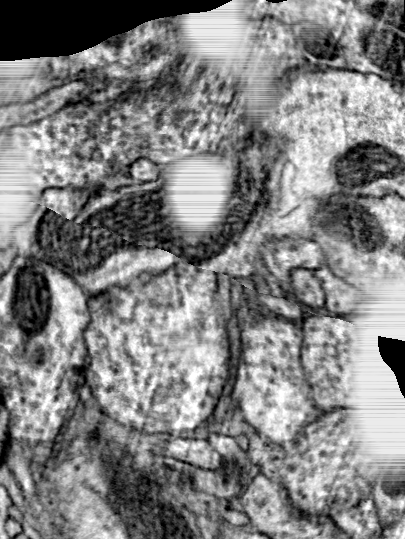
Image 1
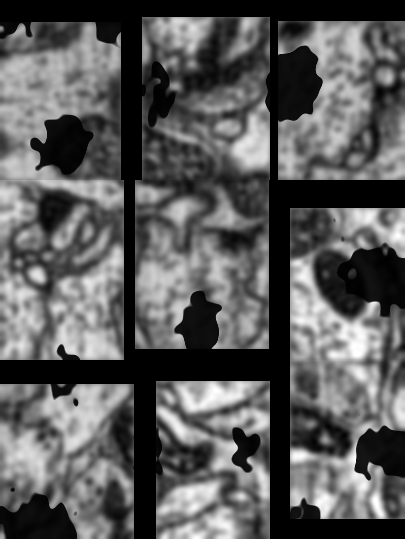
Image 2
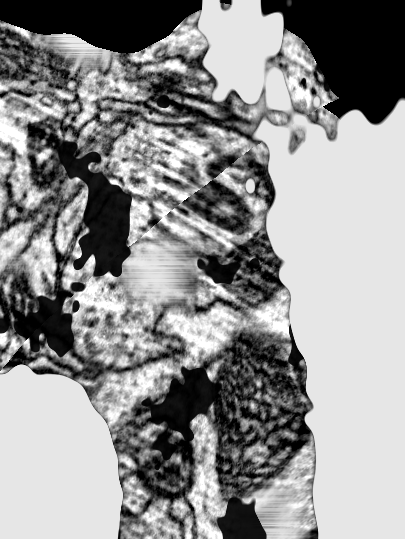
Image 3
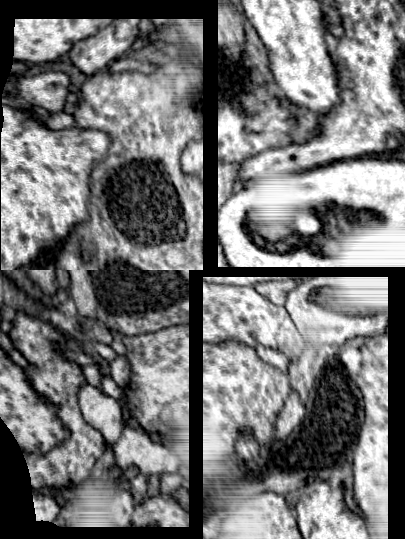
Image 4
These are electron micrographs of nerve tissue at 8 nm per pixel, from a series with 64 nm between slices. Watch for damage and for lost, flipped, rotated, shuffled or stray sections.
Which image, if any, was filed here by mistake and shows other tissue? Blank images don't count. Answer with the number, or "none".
4

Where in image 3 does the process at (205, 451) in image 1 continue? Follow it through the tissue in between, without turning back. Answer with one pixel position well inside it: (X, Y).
(70, 218)

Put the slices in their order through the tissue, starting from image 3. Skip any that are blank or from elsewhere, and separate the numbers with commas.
3, 2, 1

